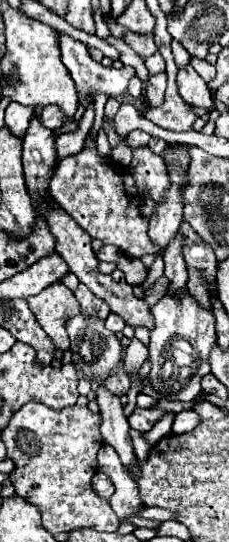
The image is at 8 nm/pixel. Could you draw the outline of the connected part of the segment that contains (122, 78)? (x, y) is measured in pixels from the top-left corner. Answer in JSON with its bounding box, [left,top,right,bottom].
[58,32,136,102]

